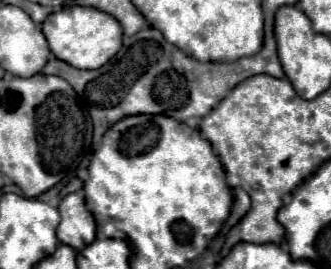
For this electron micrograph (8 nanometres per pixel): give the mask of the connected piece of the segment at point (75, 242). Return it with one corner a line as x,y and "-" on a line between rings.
83,191
69,193
59,203
61,223
57,227
57,237
61,243
81,251
85,245
95,241
95,219
91,211
85,207

